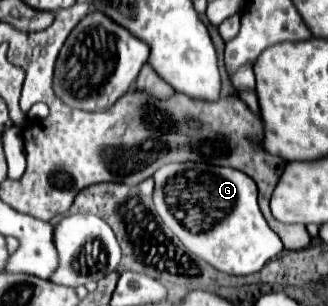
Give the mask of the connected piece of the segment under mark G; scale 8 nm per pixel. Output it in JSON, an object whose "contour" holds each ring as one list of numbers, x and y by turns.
{"contour":[[172,162,162,166,154,174,154,206,164,224,170,226,170,230,202,260,212,264,216,270,236,276,246,276,260,272,268,260,278,256,284,246,274,230,270,230,268,222,264,220,260,208,258,208,258,190,250,176,246,176,240,170,232,168,220,168,204,162]]}

